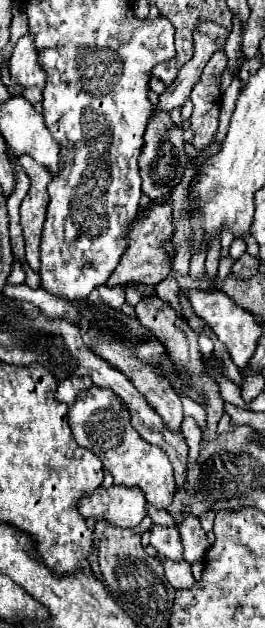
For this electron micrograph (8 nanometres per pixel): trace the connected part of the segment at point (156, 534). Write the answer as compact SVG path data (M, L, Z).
M152 524L150 528L150 544L162 554L164 558L170 560L182 560L182 542L176 526L160 526Z

